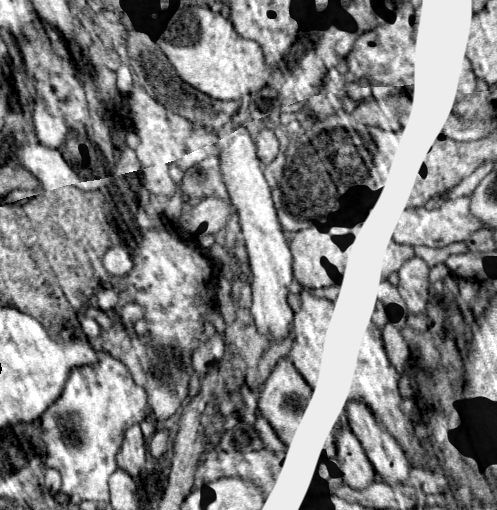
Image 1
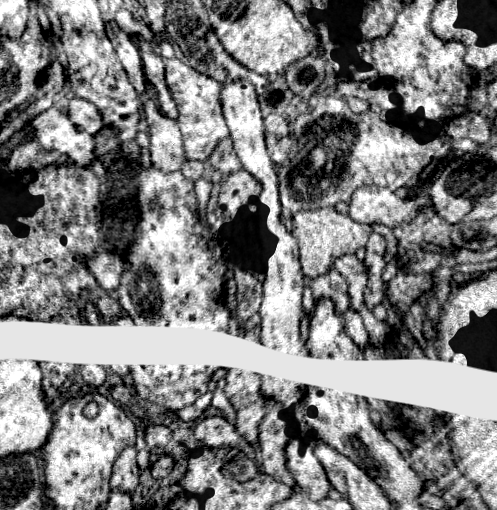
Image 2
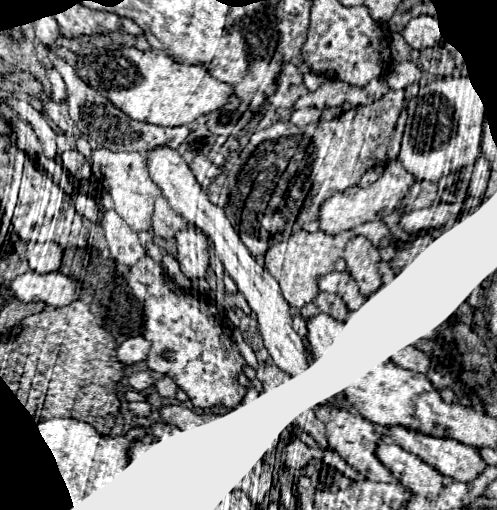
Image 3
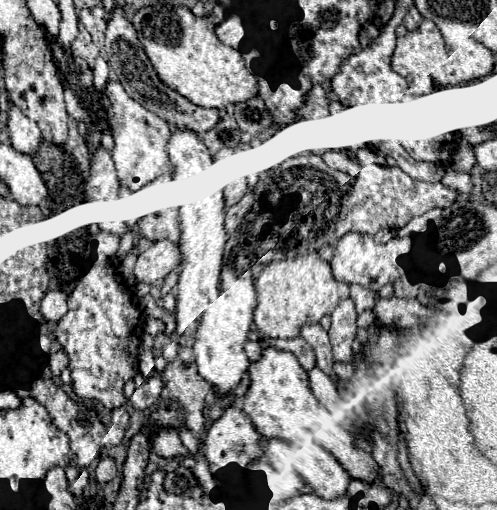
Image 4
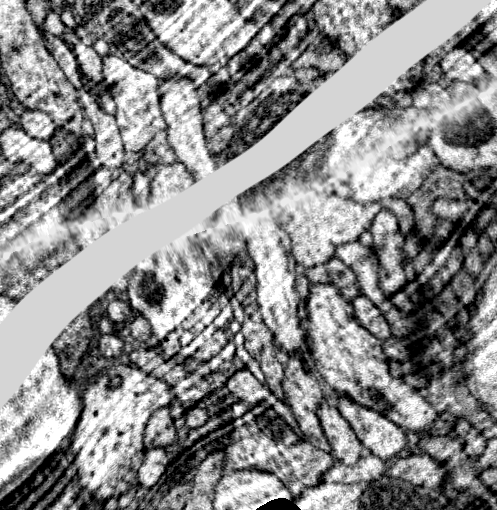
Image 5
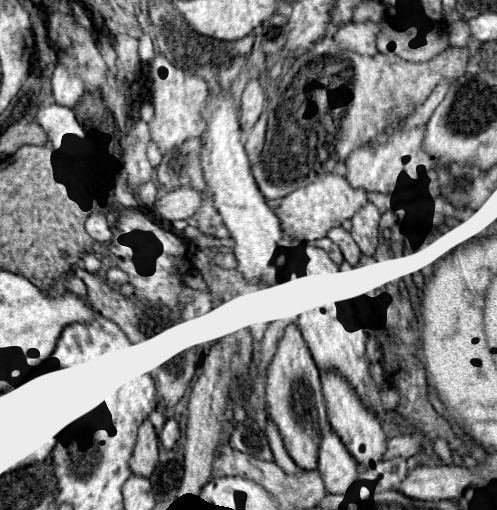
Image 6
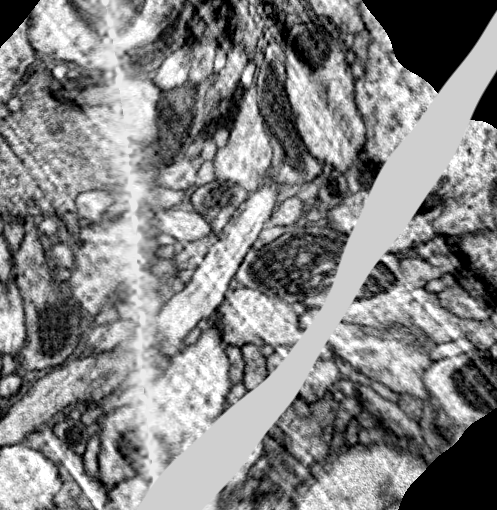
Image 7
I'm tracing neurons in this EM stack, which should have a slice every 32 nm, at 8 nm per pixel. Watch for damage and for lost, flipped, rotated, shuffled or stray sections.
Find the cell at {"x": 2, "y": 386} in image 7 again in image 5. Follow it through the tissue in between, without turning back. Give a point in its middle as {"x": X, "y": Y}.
{"x": 197, "y": 419}

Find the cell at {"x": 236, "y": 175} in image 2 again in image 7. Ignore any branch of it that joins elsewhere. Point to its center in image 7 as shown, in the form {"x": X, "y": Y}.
{"x": 181, "y": 225}

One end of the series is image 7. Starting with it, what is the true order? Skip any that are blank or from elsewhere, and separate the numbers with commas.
7, 6, 1, 4, 3, 5, 2

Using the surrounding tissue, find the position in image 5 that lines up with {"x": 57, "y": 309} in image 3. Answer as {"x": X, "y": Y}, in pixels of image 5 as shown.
{"x": 37, "y": 176}

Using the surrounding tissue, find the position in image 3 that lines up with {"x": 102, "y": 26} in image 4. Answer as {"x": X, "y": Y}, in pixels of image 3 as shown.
{"x": 67, "y": 110}

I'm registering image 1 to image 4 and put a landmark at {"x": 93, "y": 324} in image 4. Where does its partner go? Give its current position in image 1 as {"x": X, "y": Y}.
{"x": 163, "y": 276}

